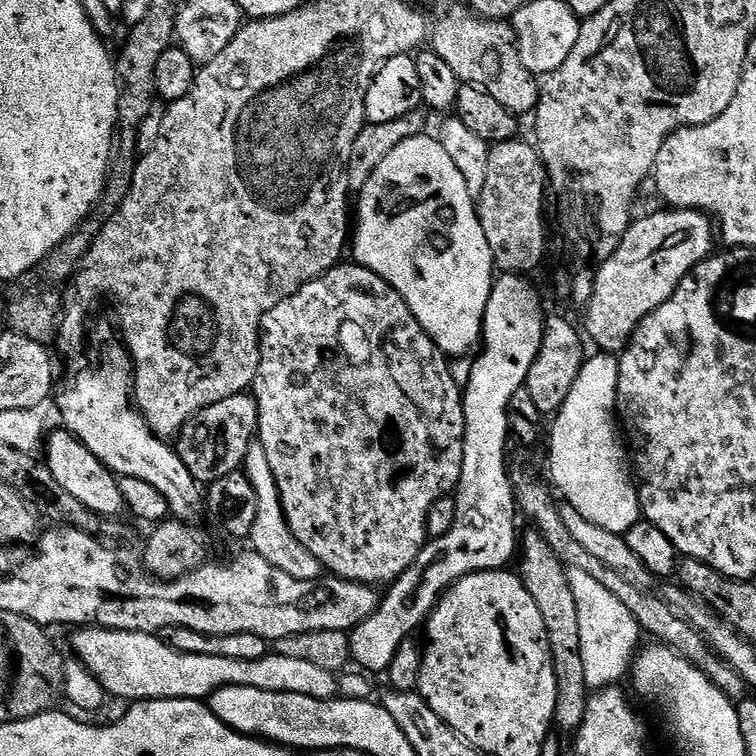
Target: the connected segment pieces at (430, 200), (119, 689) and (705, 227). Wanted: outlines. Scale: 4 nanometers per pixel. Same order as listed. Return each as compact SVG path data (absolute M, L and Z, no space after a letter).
M428 134L415 136L406 142L402 142L402 146L398 146L392 153L386 154L382 166L378 166L378 170L374 170L372 177L359 189L360 213L357 216L355 213L354 216L354 235L350 240L350 256L352 252L351 259L355 263L361 264L371 272L376 272L389 286L398 290L398 294L402 294L406 306L410 306L414 318L418 318L422 330L426 330L426 334L430 334L430 338L436 343L437 348L441 348L445 356L455 358L455 356L466 355L475 344L477 347L481 343L487 300L490 298L494 281L494 261L490 250L490 242L486 242L486 234L482 230L482 222L480 221L474 193L466 186L466 178L458 171L458 166L454 166L454 158L450 158L450 154L446 154L446 150L440 144L439 139L432 137L431 140L430 136Z
M80 626L75 629L76 632L72 636L72 648L77 652L79 659L88 665L88 669L96 675L103 685L105 693L108 693L118 698L124 698L127 702L137 700L206 700L209 699L222 686L228 685L242 685L242 686L255 686L260 690L277 691L279 693L296 693L306 694L308 697L322 698L323 700L335 699L339 695L339 677L320 666L302 660L302 658L287 657L277 652L270 652L268 655L263 656L262 659L236 659L236 658L222 658L221 655L204 655L204 654L188 654L182 651L176 651L175 648L170 647L163 637L157 633L150 632L136 632L136 631L116 631L113 628L100 628L97 626Z
M669 207L668 212L652 212L649 216L633 219L631 226L626 230L618 250L610 254L610 258L603 261L595 269L596 281L594 282L594 294L590 298L583 327L589 341L597 344L599 351L604 354L620 354L624 352L626 345L632 336L636 335L636 329L646 317L654 310L658 310L675 292L682 281L686 279L694 269L713 255L712 243L718 240L714 231L714 224L704 212L695 208Z

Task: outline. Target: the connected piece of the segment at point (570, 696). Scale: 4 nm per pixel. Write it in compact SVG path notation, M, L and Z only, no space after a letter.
M530 530L522 536L522 551L519 553L520 560L519 575L524 581L526 590L538 602L538 608L542 610L542 616L546 622L550 648L556 667L558 678L558 702L556 703L556 719L554 721L557 729L568 734L575 733L582 726L588 709L588 698L590 689L586 682L586 666L582 664L582 626L578 614L578 602L574 602L574 590L570 590L568 581L568 568L558 558L544 537L536 530Z

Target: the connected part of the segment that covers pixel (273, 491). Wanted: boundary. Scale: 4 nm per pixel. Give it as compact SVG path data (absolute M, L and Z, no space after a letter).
M256 442L252 445L242 468L248 473L248 481L258 494L258 518L254 522L254 530L250 537L251 547L280 570L286 570L286 574L294 574L294 578L319 580L322 575L320 560L294 535L288 525L284 504L280 501L280 485L263 444Z

